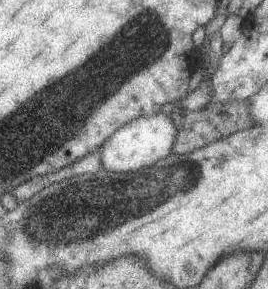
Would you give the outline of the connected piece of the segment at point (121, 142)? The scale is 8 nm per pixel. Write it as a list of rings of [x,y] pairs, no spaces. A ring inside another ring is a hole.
[[[153,113],[149,117],[139,117],[121,127],[121,130],[107,139],[100,150],[101,163],[112,172],[133,173],[155,165],[160,159],[174,154],[177,145],[178,125],[171,114]]]

